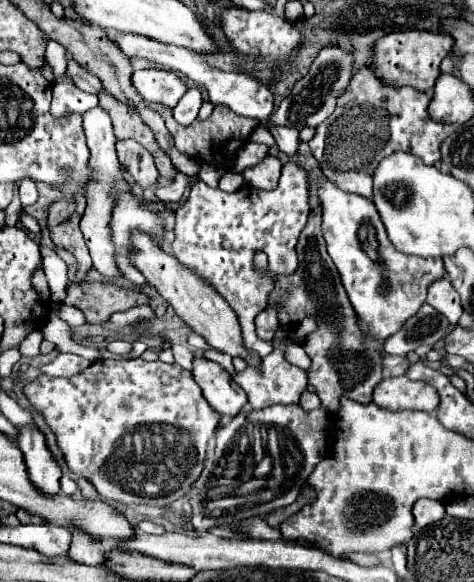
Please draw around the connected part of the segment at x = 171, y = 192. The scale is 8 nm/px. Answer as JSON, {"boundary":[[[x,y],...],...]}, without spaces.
{"boundary":[[[177,173],[175,179],[173,179],[169,185],[159,187],[155,195],[157,195],[159,201],[163,201],[163,203],[167,203],[167,205],[173,205],[173,203],[181,201],[183,193],[185,193],[189,187],[193,187],[195,181],[197,181],[197,177],[191,177],[191,175],[185,175],[185,173]]]}

